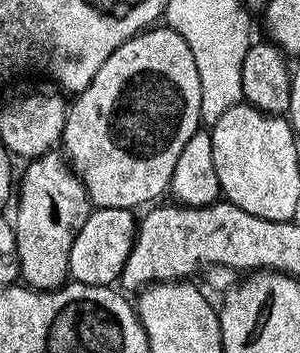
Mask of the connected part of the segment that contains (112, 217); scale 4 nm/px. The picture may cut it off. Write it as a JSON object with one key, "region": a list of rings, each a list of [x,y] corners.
{"region":[[[94,208],[70,248],[70,278],[91,286],[112,286],[120,278],[125,260],[135,242],[138,229],[135,216],[132,210],[125,208]]]}

